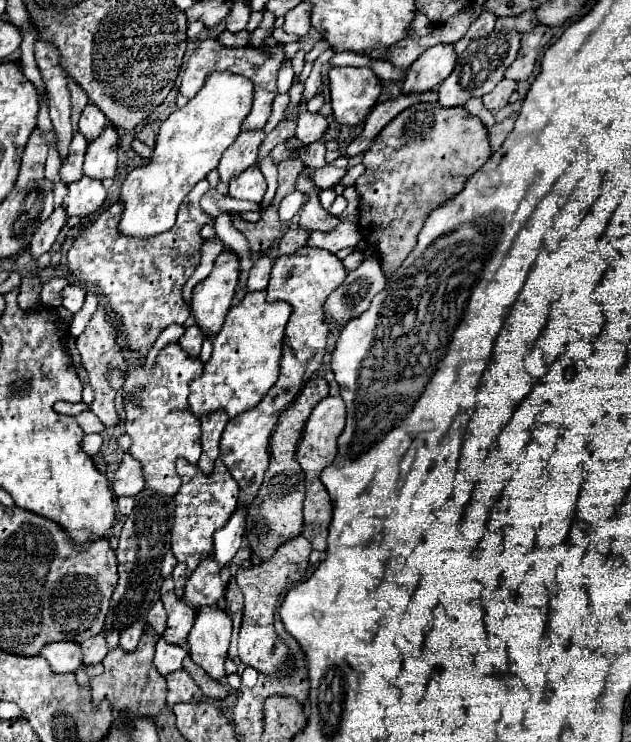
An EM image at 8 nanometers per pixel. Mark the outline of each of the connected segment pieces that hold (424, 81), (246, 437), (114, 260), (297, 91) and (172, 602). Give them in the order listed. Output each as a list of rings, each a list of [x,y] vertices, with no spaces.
[[[435,45],[427,49],[407,71],[401,91],[403,93],[425,93],[433,91],[453,71],[457,55],[453,45]]]
[[[299,247],[295,253],[281,255],[275,259],[271,281],[267,287],[267,301],[285,301],[293,307],[293,313],[285,327],[279,379],[257,407],[237,415],[235,419],[229,419],[221,439],[221,461],[225,463],[225,467],[229,469],[229,473],[245,495],[255,497],[263,483],[263,475],[269,465],[269,437],[275,429],[275,421],[299,395],[309,377],[321,367],[327,343],[327,323],[321,307],[325,303],[325,297],[333,289],[337,289],[337,285],[341,285],[345,275],[347,271],[333,253],[315,247]]]
[[[207,179],[199,181],[199,185],[193,187],[181,203],[175,227],[145,241],[133,241],[131,237],[121,237],[117,233],[121,203],[113,203],[99,215],[99,219],[81,231],[67,251],[69,273],[75,275],[85,291],[97,291],[103,299],[107,299],[115,315],[121,341],[129,347],[129,351],[139,353],[141,357],[149,353],[151,345],[165,327],[173,323],[183,325],[191,315],[181,289],[201,261],[201,249],[205,243],[201,227],[213,221],[199,205],[207,189]]]
[[[303,83],[291,85],[291,89],[289,89],[289,105],[287,105],[287,109],[285,109],[281,121],[285,121],[285,119],[293,113],[293,109],[299,105],[299,101],[301,101],[301,93],[303,93]]]
[[[165,579],[161,587],[161,601],[167,611],[167,625],[163,631],[163,639],[169,645],[187,645],[187,635],[195,621],[195,611],[189,609],[175,593],[173,593],[173,579]]]

